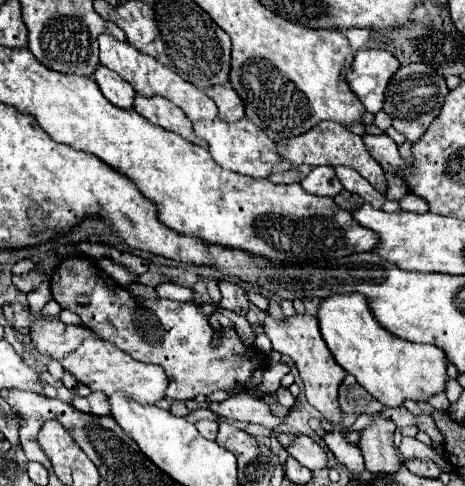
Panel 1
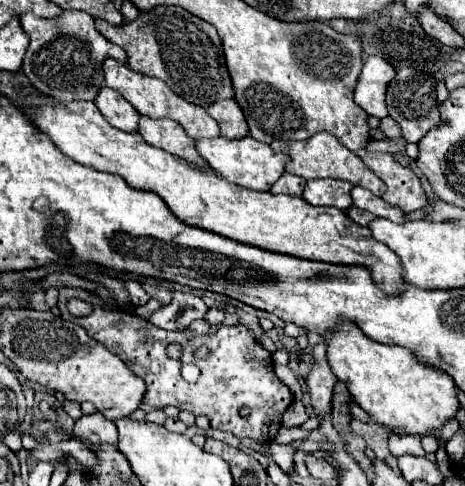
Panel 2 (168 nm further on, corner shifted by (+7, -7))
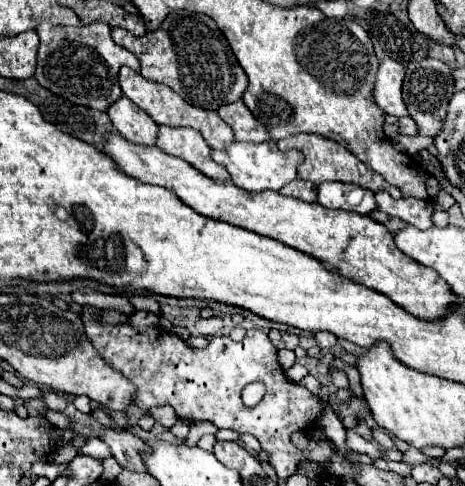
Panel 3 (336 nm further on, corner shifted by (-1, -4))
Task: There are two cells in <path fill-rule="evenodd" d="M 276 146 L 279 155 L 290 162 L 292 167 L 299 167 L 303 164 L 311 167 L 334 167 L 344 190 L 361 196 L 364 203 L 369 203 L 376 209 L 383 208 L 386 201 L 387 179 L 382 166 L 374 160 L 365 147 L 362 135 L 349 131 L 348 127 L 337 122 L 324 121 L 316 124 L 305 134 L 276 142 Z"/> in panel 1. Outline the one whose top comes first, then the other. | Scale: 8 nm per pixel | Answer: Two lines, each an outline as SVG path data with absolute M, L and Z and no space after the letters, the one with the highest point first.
M324 121L316 124L314 128L294 136L294 138L280 140L276 142L279 155L291 163L292 167L299 167L303 164L308 166L344 166L359 172L365 180L378 192L385 195L387 191L387 179L382 166L376 162L365 147L362 135L357 135L349 131L348 127L337 122Z
M344 166L334 167L337 178L344 186L344 190L351 194L359 195L363 198L364 203L369 203L376 209L382 209L385 204L386 197L381 192L378 192L371 186L369 181L365 180L359 172L352 168L346 168Z

